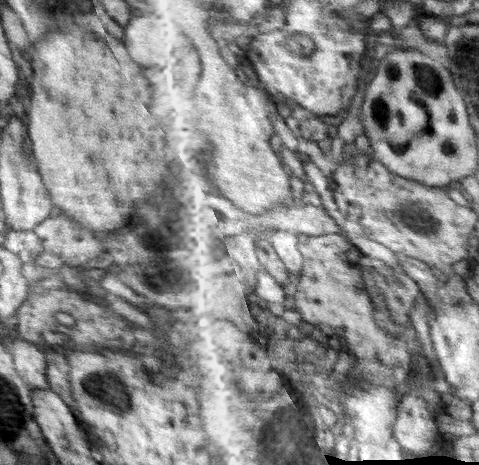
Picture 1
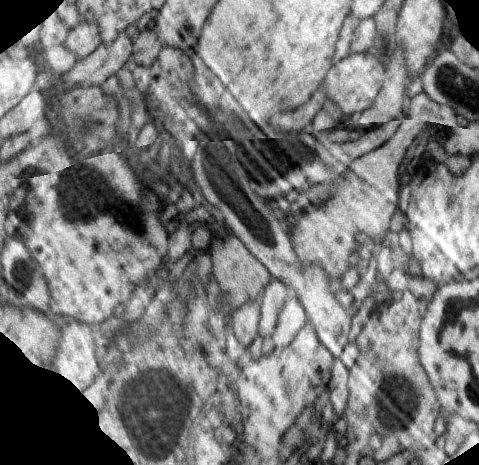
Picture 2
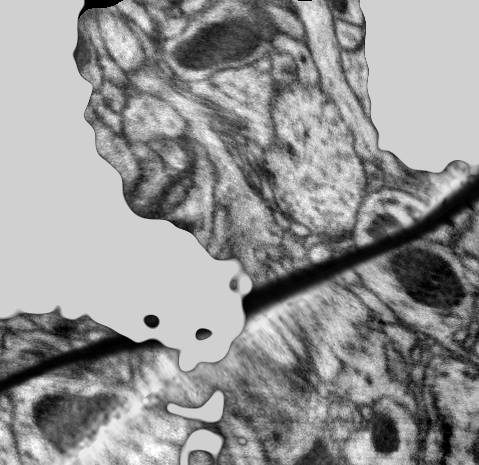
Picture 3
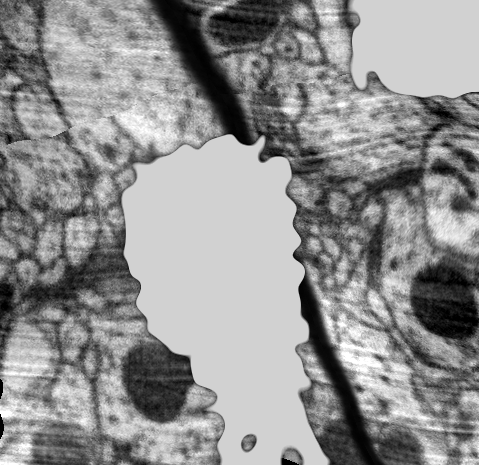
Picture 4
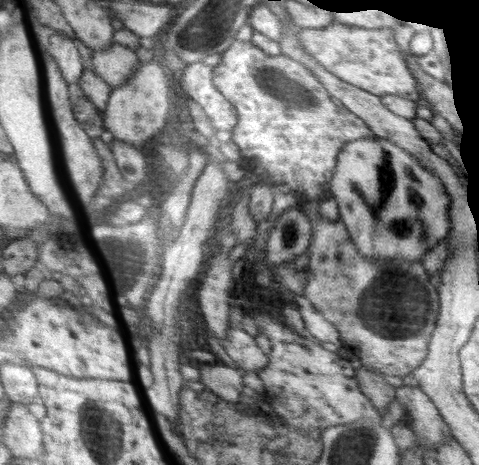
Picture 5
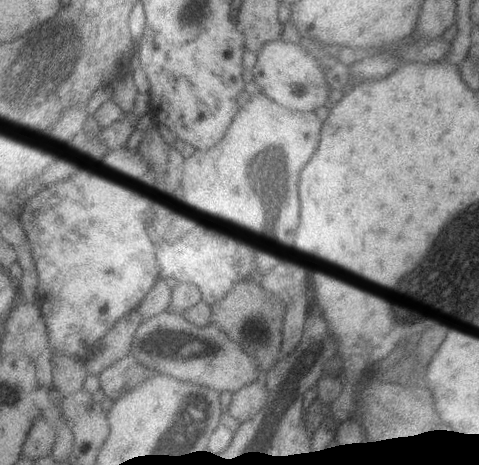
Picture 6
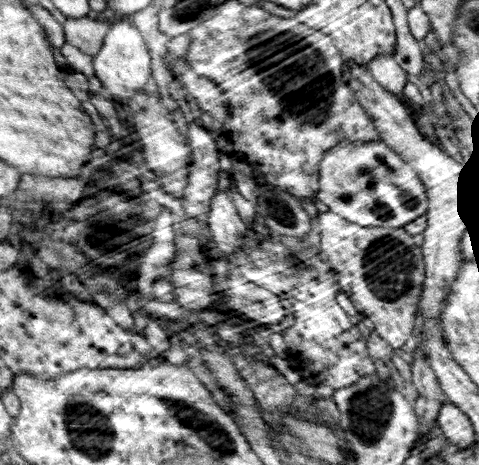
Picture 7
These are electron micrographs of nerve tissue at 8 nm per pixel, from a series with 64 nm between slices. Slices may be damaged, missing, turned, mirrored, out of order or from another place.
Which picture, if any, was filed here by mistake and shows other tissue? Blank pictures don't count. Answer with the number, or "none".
6

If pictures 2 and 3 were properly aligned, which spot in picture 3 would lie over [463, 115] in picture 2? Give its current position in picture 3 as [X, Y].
[242, 64]

